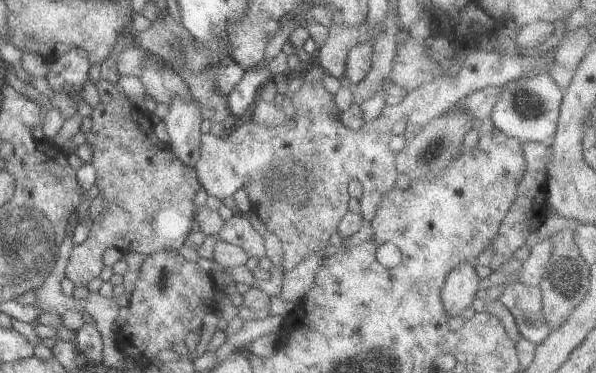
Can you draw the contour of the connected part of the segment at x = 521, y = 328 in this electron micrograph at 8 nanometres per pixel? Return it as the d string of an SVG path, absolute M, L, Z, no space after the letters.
M520 282L507 283L497 301L513 316L520 336L535 345L552 331L540 314L541 292L538 286L531 287Z

